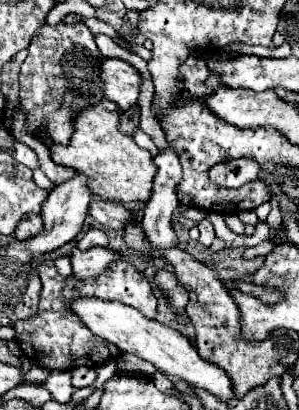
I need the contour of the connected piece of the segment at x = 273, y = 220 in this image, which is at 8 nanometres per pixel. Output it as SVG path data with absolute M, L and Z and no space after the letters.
M272 198L270 201L271 204L271 212L268 215L266 222L272 229L278 229L282 226L282 215L279 208L279 203L276 198Z

